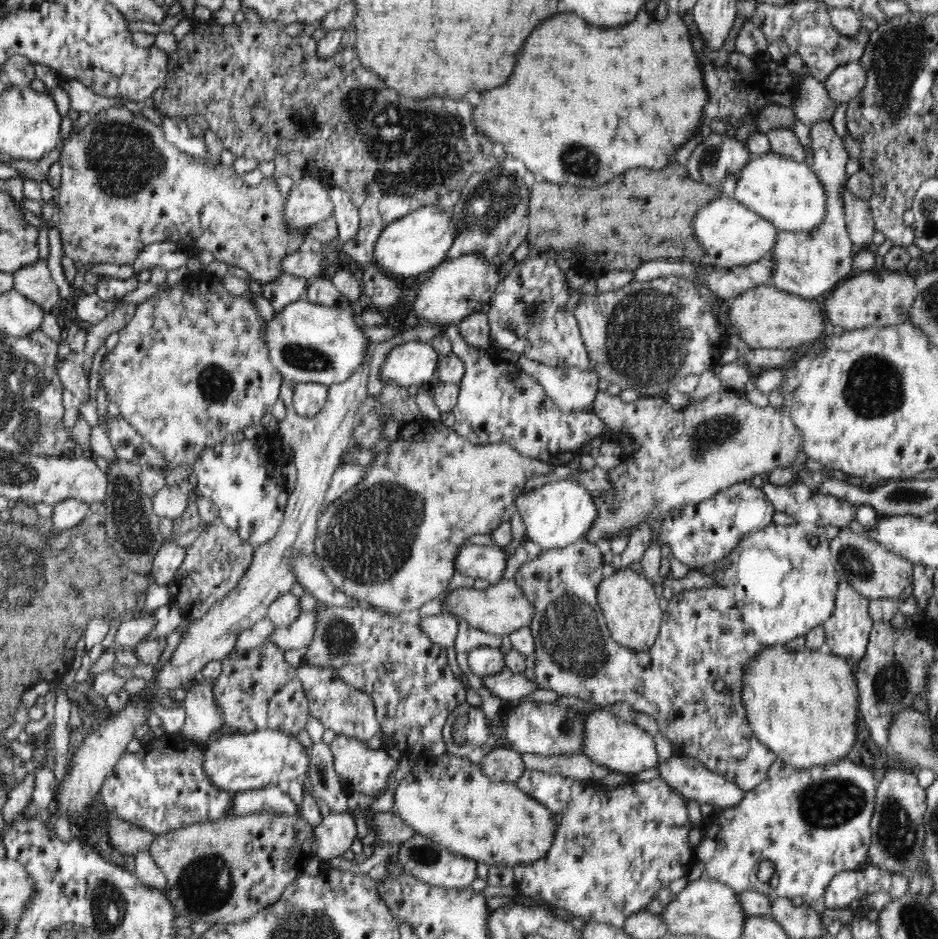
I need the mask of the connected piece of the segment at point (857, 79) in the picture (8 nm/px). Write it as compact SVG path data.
M848 62L839 66L826 78L824 87L836 104L849 103L858 98L866 84L866 71L860 62Z

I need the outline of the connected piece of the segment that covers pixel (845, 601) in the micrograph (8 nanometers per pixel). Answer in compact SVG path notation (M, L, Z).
M840 580L834 598L834 612L822 624L825 632L825 649L841 656L849 665L862 661L862 656L866 654L869 634L873 626L872 617L868 612L869 601L846 580Z

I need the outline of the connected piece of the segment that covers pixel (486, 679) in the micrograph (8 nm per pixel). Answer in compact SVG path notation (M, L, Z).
M507 667L492 676L484 676L481 679L494 696L506 700L521 700L539 689L535 680L528 679L524 673L512 672Z

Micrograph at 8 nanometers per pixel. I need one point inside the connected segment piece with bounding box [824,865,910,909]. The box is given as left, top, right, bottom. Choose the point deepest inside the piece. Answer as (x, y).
(847, 886)

